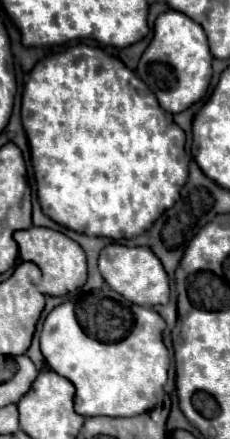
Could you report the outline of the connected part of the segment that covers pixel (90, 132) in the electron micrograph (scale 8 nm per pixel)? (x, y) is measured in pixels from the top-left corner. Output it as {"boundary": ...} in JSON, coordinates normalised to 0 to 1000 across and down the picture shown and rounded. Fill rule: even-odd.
{"boundary":[[[348,98],[165,139],[96,212],[96,285],[130,326],[183,481],[313,526],[400,540],[565,544],[652,522],[704,481],[783,453],[783,426],[817,403],[800,298],[704,253],[635,189],[435,107]]]}

